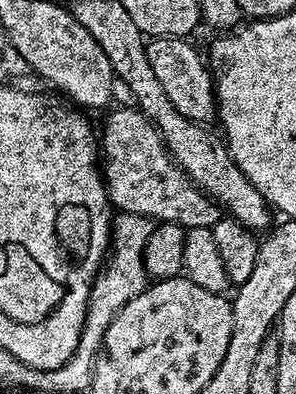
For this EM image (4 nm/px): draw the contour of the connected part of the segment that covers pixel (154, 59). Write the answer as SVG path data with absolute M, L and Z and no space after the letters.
M175 35L149 38L147 44L150 69L154 69L154 77L158 77L162 89L166 89L166 97L170 97L174 109L178 109L182 117L186 117L192 123L207 124L208 118L211 115L213 118L218 111L214 75L206 66L205 56L203 59L188 42L187 38Z

